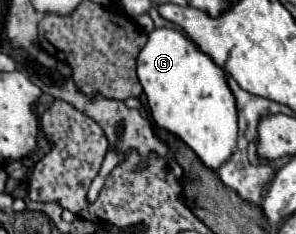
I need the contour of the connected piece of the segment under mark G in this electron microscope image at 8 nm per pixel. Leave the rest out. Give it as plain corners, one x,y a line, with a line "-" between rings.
155,28
137,56
137,78
155,124
179,136
205,166
217,170
237,144
237,104
225,70
175,28

